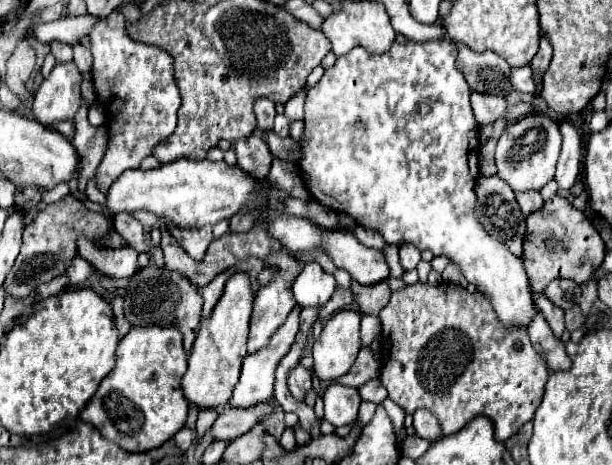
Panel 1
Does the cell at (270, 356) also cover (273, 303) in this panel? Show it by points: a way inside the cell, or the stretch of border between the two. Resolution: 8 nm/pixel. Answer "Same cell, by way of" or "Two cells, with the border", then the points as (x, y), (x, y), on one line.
Two cells, with the border (247, 354), (253, 354), (258, 352), (258, 350), (266, 348), (272, 336), (278, 331), (278, 328), (282, 326), (290, 312), (297, 305)

